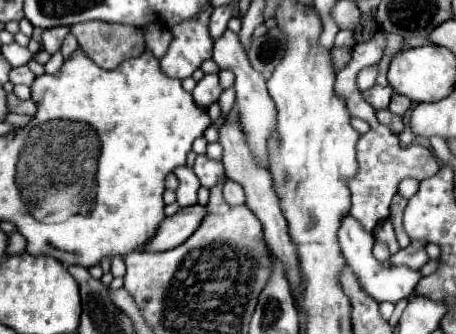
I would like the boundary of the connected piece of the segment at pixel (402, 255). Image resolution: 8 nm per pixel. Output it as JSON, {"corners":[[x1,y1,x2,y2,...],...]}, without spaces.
{"corners":[[414,240,414,242,410,242,408,248,390,256,390,260,394,264,404,264,404,266,410,266,414,270,420,270,430,260,428,254,426,254,426,242,424,240]]}

